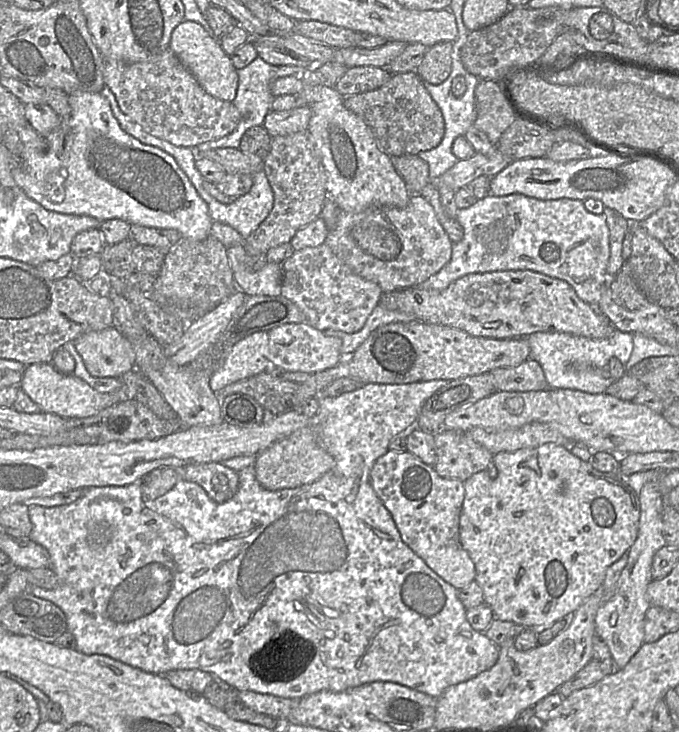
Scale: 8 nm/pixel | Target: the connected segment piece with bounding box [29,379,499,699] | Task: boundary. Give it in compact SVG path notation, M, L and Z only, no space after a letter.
M435 379L430 381L420 381L408 384L383 384L383 383L369 383L363 384L354 391L343 393L336 397L324 396L319 393L317 398L319 403L319 411L313 417L317 426L317 441L319 445L325 449L334 459L333 467L322 475L318 480L295 488L268 490L264 488L257 480L255 474L254 464L258 455L237 456L220 463L228 468L231 468L239 473L239 488L237 493L228 501L217 503L212 500L207 492L197 483L182 479L178 480L175 486L161 497L150 500L142 492L142 479L137 479L134 483L127 486L106 486L106 487L91 487L88 492L75 502L56 506L56 507L41 507L31 506L29 508L30 520L33 524L32 532L29 540L43 546L47 549L50 555L50 569L60 578L60 585L54 590L47 590L47 588L31 587L31 593L35 597L48 600L57 605L65 614L67 619L68 632L72 633L76 640L75 649L83 654L106 655L115 660L123 662L135 668L139 668L145 672L165 675L171 670L183 669L198 669L213 675L213 678L218 678L238 691L254 691L263 694L270 694L274 696L301 699L304 696L319 692L332 691L341 692L349 688L353 688L365 683L374 681L390 681L404 686L407 686L416 691L425 693L434 698L438 698L450 686L464 682L478 675L479 673L490 669L498 660L499 647L491 642L483 632L474 630L466 619L466 609L458 597L458 590L444 581L440 576L433 572L427 564L416 555L401 539L400 533L395 525L395 522L386 509L381 499L377 496L370 483L370 472L375 461L382 455L389 451L389 444L391 440L400 433L407 433L410 429L415 428L416 420L420 414L424 402L432 396L438 389L444 386L447 382L442 379Z

